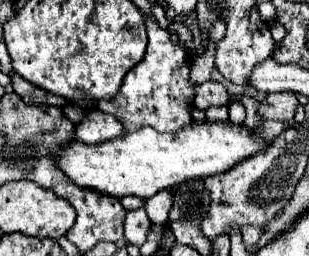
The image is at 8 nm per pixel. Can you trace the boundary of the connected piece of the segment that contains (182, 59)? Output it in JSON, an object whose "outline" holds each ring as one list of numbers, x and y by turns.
{"outline":[[146,18,146,32,148,48,144,58,126,74,118,94,112,100,98,100,98,108,116,116,124,124,126,132,134,132,144,126,152,126,158,132,178,132,194,122,192,108,196,86,190,82,192,56,180,44,174,44,172,32,162,30,156,20]]}

